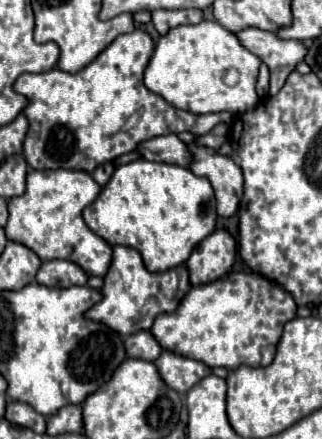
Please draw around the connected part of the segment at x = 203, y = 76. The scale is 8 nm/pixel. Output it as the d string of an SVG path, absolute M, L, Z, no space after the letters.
M203 20L193 26L177 26L157 40L153 56L145 70L145 86L151 92L165 98L175 108L193 112L197 116L209 112L223 112L223 110L231 114L241 114L245 110L253 110L253 106L257 106L259 102L259 96L255 92L259 64L261 60L249 50L245 50L233 32L225 30L219 22Z

